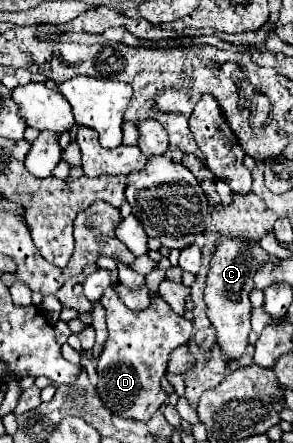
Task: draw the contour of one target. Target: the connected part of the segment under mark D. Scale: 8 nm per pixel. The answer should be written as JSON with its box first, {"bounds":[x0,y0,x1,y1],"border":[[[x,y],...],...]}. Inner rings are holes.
{"bounds":[97,287,193,421],"border":[[[113,287],[103,293],[101,303],[107,309],[109,337],[97,361],[97,393],[109,411],[127,419],[147,421],[167,401],[161,377],[167,371],[171,351],[193,335],[193,323],[173,313],[159,293],[155,293],[151,305],[143,311],[127,309]]]}

